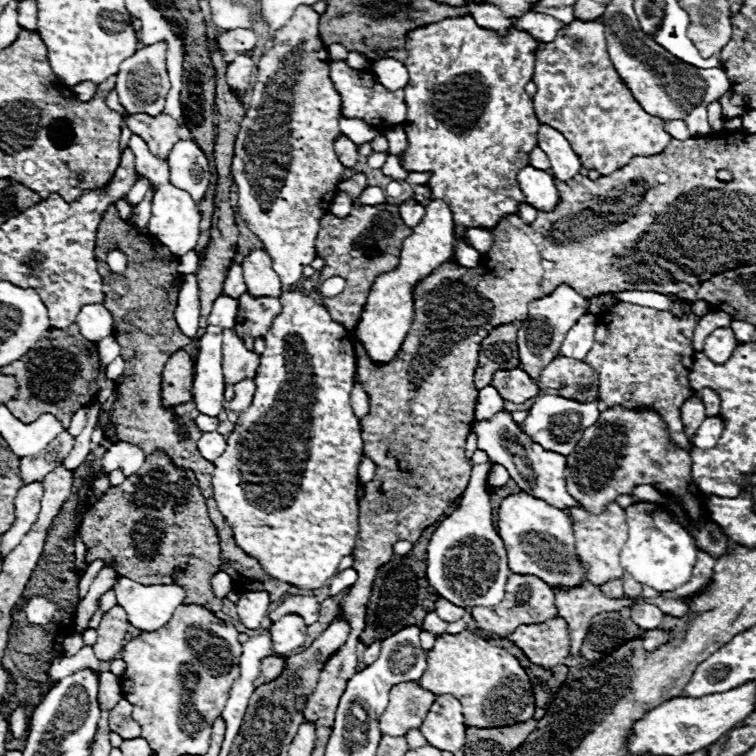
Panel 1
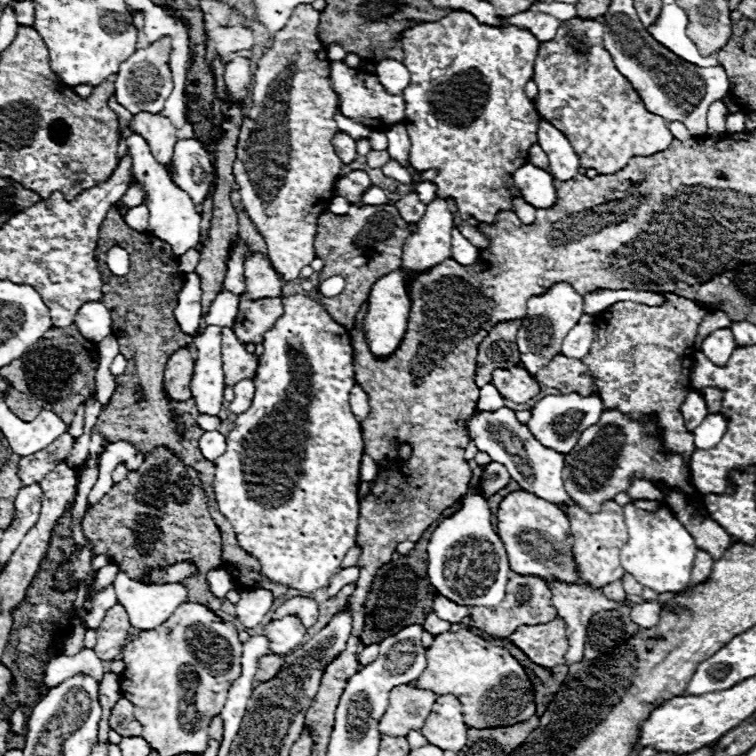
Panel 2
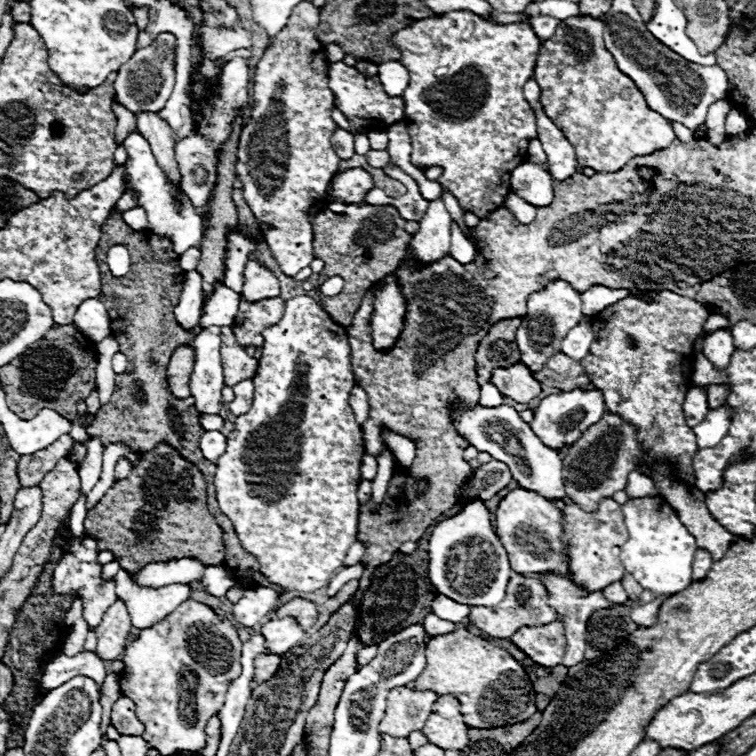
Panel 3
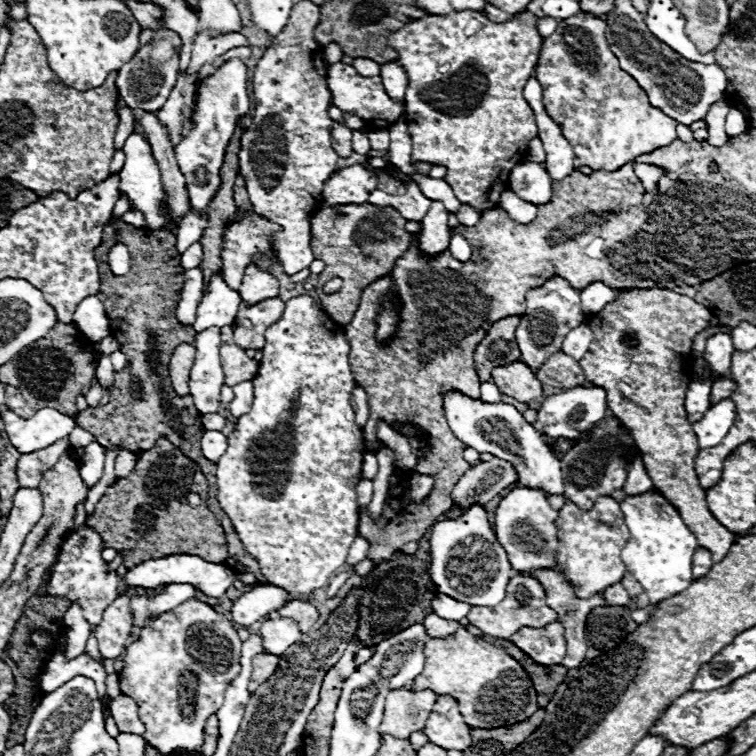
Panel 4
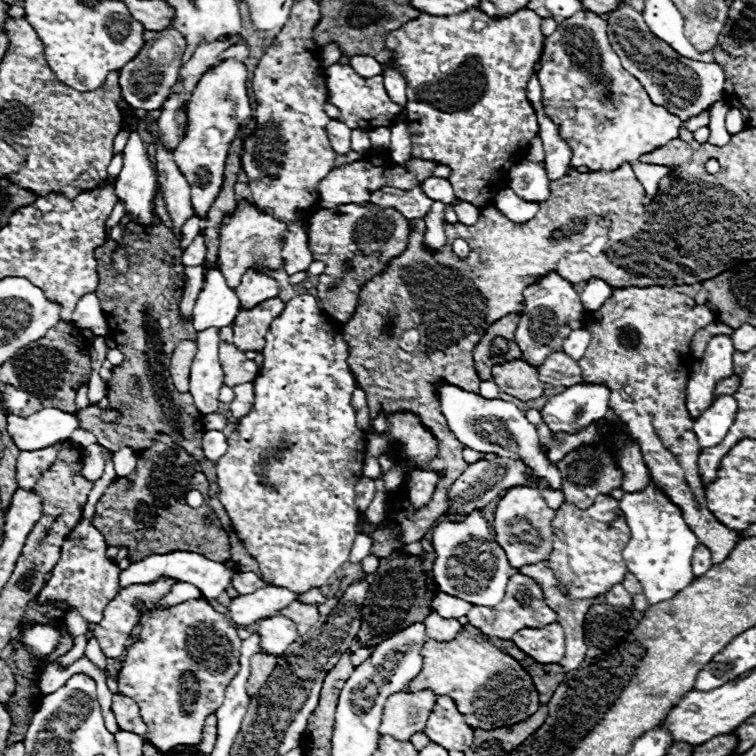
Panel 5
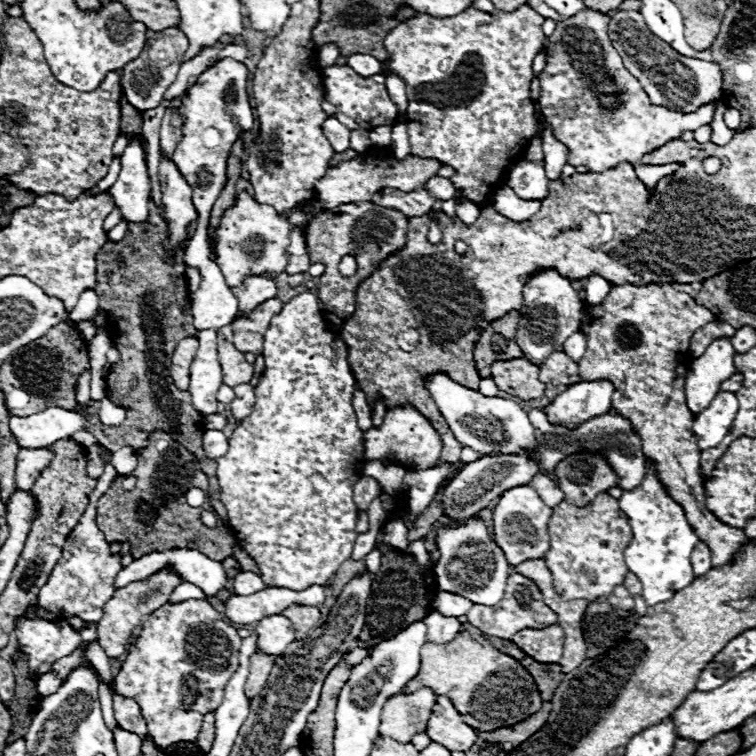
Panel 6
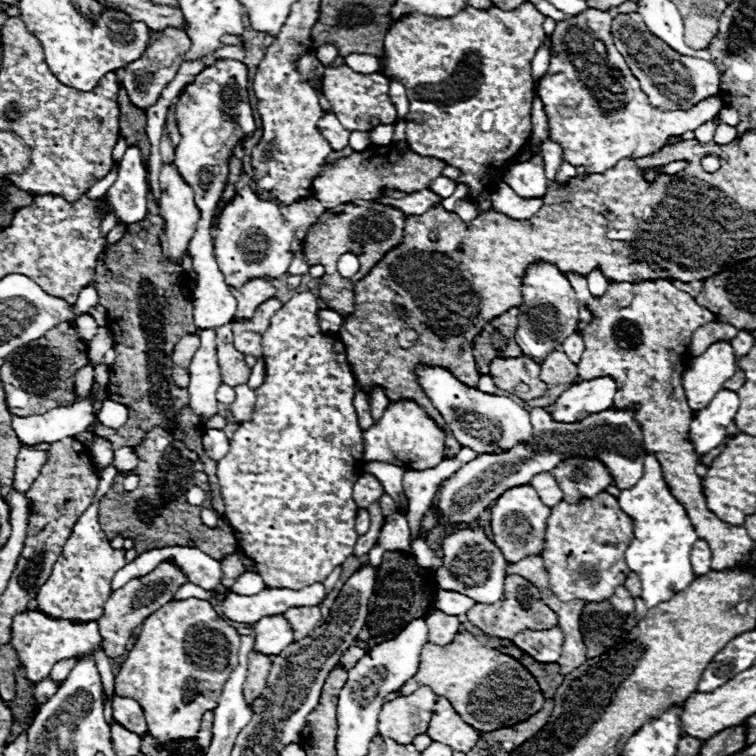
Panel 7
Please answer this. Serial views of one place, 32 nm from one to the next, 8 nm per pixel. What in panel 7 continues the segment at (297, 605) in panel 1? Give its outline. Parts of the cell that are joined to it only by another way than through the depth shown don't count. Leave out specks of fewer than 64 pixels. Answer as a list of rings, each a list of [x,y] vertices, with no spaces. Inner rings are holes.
[[[302,606],[302,608],[290,608],[284,618],[290,622],[294,630],[294,640],[302,640],[308,636],[310,630],[318,626],[318,620],[322,618],[322,612],[318,606]]]

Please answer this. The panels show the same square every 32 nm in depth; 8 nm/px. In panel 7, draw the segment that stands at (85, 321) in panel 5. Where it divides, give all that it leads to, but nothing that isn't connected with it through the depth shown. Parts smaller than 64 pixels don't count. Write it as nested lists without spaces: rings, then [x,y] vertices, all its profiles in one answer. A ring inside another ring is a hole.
[[[88,284],[86,288],[82,288],[82,294],[78,296],[78,304],[76,304],[78,312],[76,312],[76,316],[80,316],[80,314],[90,314],[90,310],[96,308],[96,306],[98,306],[96,284]]]

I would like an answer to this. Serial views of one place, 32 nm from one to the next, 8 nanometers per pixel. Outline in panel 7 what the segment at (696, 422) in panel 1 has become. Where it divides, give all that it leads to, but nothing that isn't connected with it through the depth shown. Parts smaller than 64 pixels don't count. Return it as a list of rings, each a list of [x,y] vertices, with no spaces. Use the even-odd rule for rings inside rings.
[[[716,342],[704,354],[690,358],[682,374],[682,384],[690,408],[694,412],[706,408],[718,388],[722,388],[736,370],[738,366],[730,342]]]

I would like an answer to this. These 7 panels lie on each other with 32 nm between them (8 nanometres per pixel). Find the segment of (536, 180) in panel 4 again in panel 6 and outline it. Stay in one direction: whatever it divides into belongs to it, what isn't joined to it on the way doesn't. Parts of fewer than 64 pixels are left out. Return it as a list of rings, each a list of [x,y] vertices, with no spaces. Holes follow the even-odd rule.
[[[528,160],[510,166],[506,184],[524,200],[544,200],[548,194],[548,178],[544,166]]]

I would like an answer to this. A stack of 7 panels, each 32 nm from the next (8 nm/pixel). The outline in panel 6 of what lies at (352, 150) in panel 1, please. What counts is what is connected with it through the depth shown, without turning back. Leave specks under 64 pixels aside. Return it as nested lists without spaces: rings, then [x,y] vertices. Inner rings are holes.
[[[328,116],[322,122],[322,132],[326,134],[336,152],[344,152],[350,146],[350,130],[344,124],[340,124],[334,116]]]

